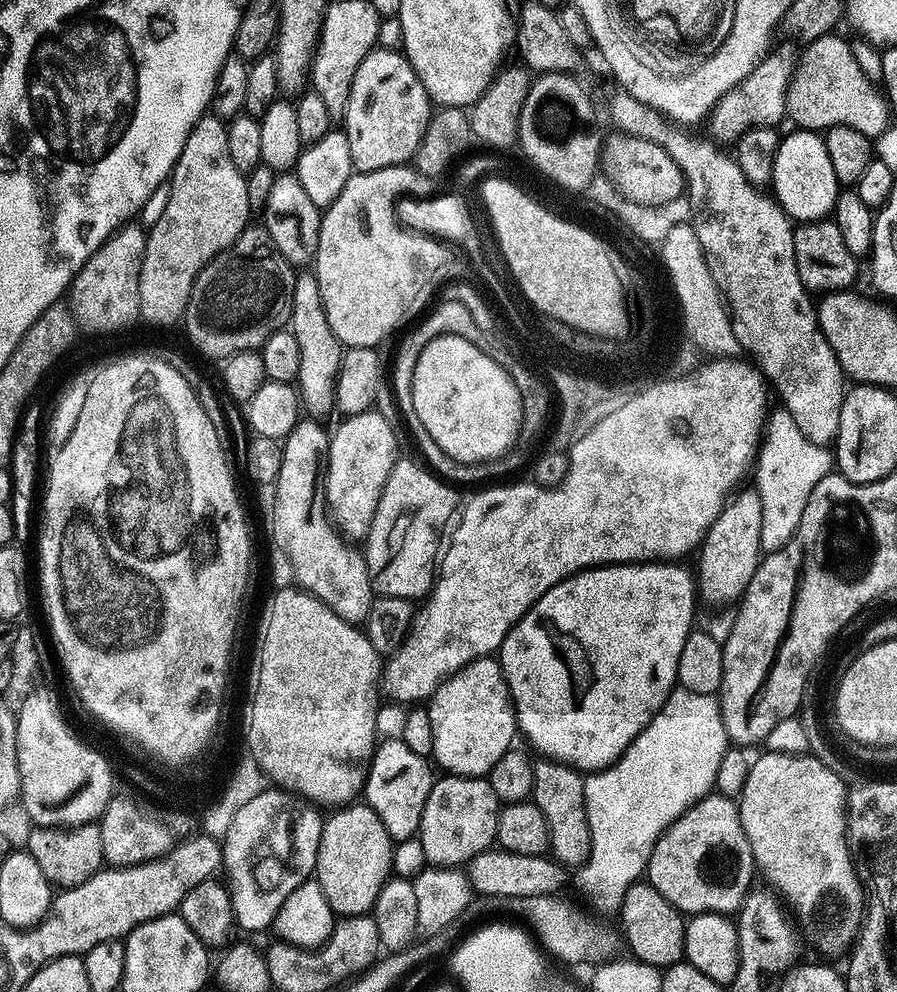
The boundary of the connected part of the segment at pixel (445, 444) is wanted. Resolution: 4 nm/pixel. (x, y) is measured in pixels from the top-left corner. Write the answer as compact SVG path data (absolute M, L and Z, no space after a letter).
M439 336L418 354L412 405L430 438L459 464L498 459L520 440L522 398L518 386L484 349L457 336Z

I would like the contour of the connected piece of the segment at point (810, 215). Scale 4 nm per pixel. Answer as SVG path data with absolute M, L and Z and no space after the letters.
M792 130L789 136L785 135L780 141L778 146L778 154L774 158L774 174L772 175L772 182L770 185L771 191L774 193L775 201L783 208L785 215L796 222L803 222L805 220L822 220L831 217L833 208L836 207L836 200L839 198L842 191L842 185L839 180L836 179L834 174L834 165L830 163L830 154L826 154L826 146L824 145L824 137L819 131L816 130Z

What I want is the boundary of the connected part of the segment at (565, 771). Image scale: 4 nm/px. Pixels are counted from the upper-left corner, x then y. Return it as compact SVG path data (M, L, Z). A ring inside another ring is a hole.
M540 758L532 765L534 786L531 803L540 807L548 823L548 846L551 859L563 864L565 869L576 870L590 858L592 839L584 805L584 776L569 764Z

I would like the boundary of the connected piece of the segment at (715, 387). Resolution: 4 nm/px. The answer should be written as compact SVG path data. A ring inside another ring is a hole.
M712 358L709 364L704 364L701 368L696 368L693 370L685 371L684 375L680 378L674 379L672 382L665 382L660 384L660 388L651 388L650 391L644 392L644 396L639 398L633 398L632 404L627 404L625 408L620 408L620 412L616 412L616 416L608 416L608 420L603 420L600 423L600 428L595 428L590 434L586 434L581 437L575 444L570 448L567 453L568 457L568 473L566 478L558 485L556 488L540 488L537 484L531 482L525 482L525 484L506 484L510 482L504 482L500 485L501 488L490 488L494 486L488 486L484 489L485 492L480 492L468 505L463 505L462 511L459 513L458 519L455 521L454 527L451 529L452 541L447 541L446 547L443 549L442 555L438 560L438 575L432 585L432 591L428 593L426 599L423 601L424 609L417 611L415 613L414 619L412 621L412 627L408 629L408 635L404 638L404 643L392 653L391 656L387 657L386 663L382 668L382 688L385 693L388 692L396 700L401 700L404 706L412 706L417 702L424 702L431 697L432 693L435 692L438 685L441 684L445 678L448 676L453 676L459 668L464 668L470 662L475 660L483 660L485 658L491 657L493 654L499 653L502 642L506 638L506 634L512 629L516 623L519 622L526 615L527 612L531 610L534 606L534 602L538 602L538 598L542 598L542 594L546 594L546 590L550 590L558 582L562 582L568 576L574 576L578 572L584 571L586 568L599 568L605 564L647 564L649 562L676 562L681 558L679 556L684 556L687 552L695 553L699 549L704 536L710 530L712 523L718 518L718 514L723 510L724 505L728 503L730 497L741 487L740 483L744 480L744 475L751 473L753 471L754 465L756 463L758 453L760 451L760 445L762 443L762 437L766 431L766 425L768 423L768 417L770 415L770 407L768 408L768 394L770 395L770 384L768 380L765 379L763 373L758 369L755 363L749 362L747 359L736 360L740 358Z

